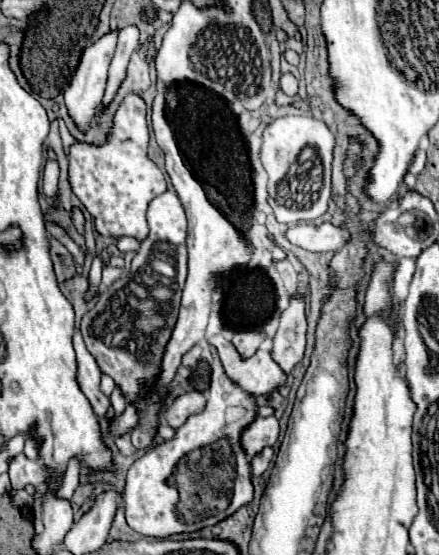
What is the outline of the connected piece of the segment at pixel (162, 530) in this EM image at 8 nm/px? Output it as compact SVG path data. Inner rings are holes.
M209 347L209 359L207 363L211 365L211 383L209 389L205 391L205 407L201 413L191 415L179 429L175 429L175 437L169 441L163 441L159 445L155 445L153 449L147 449L147 453L143 457L139 457L131 469L127 471L127 483L123 489L123 501L125 501L125 519L127 525L137 531L143 537L155 537L155 539L165 539L183 531L197 531L205 525L215 525L227 517L231 517L239 507L249 505L253 501L253 485L251 485L251 469L249 469L249 459L243 453L241 445L239 445L239 433L255 419L255 397L251 397L249 393L243 393L243 389L239 389L225 373L223 367L219 365L219 359L215 357L215 349ZM225 439L229 443L231 455L235 459L235 479L233 479L233 501L231 505L227 505L221 513L215 515L215 519L207 519L207 521L199 521L199 523L183 523L177 519L175 513L175 503L179 501L179 493L177 489L167 485L167 477L173 473L177 461L187 455L193 449L211 445Z

